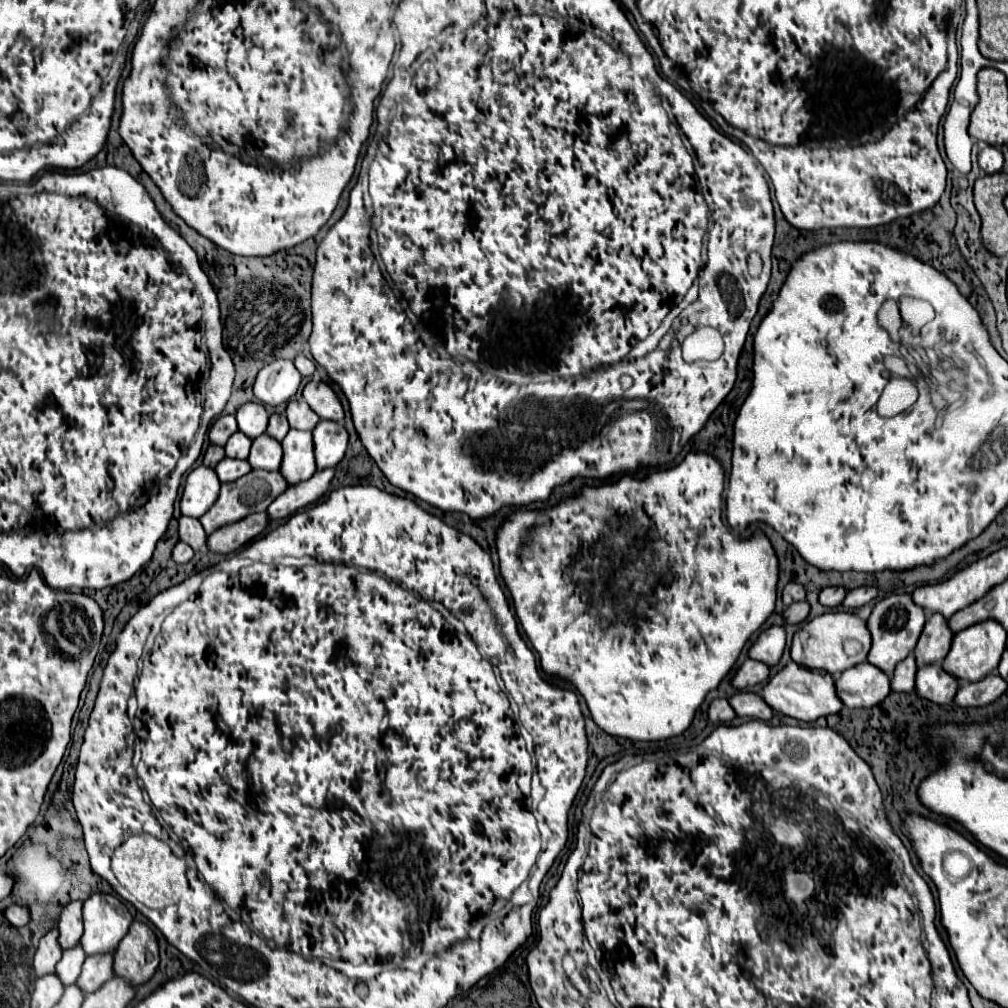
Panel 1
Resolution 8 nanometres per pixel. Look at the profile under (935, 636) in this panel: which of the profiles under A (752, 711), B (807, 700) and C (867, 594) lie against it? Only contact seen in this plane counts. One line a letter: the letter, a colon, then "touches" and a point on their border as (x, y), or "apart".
A: apart
B: apart
C: apart

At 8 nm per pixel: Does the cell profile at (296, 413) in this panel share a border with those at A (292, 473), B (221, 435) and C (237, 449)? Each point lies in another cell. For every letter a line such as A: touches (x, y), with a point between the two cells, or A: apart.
A: touches (301, 430)
B: apart
C: apart

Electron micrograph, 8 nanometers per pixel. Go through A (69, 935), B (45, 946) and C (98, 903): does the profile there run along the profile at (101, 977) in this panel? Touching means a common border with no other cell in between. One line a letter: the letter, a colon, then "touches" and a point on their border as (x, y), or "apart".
A: apart
B: apart
C: touches (99, 954)

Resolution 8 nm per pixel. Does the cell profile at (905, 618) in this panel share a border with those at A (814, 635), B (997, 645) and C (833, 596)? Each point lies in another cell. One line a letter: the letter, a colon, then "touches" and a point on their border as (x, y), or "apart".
A: touches (870, 640)
B: apart
C: apart

